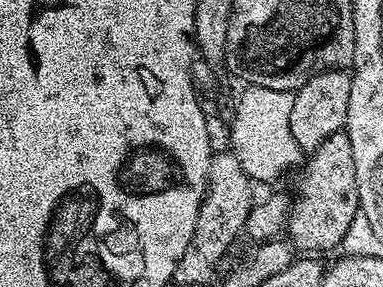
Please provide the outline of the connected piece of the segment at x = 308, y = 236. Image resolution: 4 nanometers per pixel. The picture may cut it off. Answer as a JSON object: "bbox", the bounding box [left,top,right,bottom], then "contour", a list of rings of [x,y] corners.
{"bbox":[285,131,360,255],"contour":[[[345,131],[333,133],[324,139],[324,143],[320,143],[320,147],[313,149],[301,162],[297,173],[294,185],[298,190],[292,193],[290,214],[285,227],[290,244],[306,255],[321,254],[321,249],[337,250],[353,217],[360,212],[356,163],[352,159],[352,143]]]}

